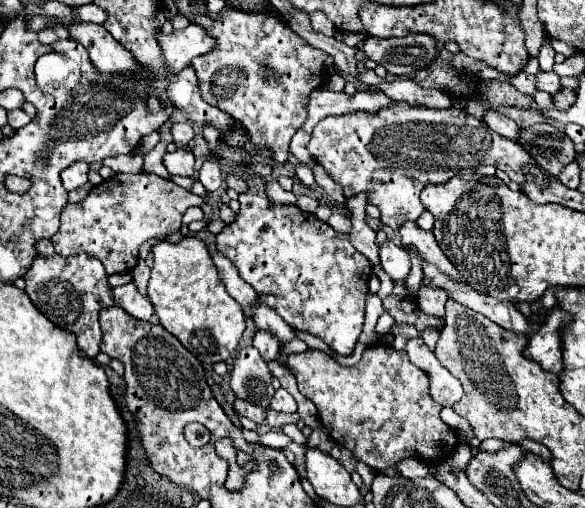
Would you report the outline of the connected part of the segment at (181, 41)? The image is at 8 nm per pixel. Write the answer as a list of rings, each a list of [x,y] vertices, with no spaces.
[[[190,24],[184,30],[176,30],[174,34],[158,36],[166,62],[170,64],[172,72],[178,72],[190,66],[190,60],[202,56],[216,48],[216,40],[206,32],[206,28],[198,24]]]

